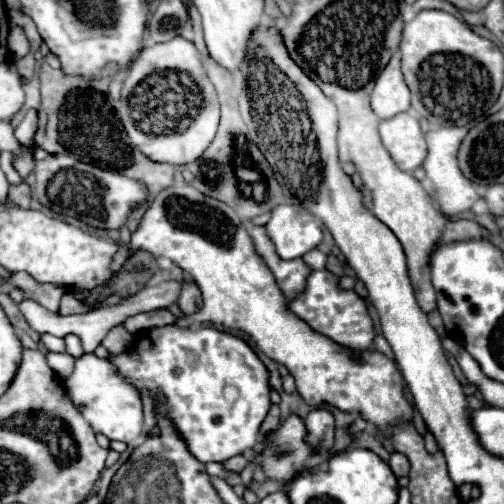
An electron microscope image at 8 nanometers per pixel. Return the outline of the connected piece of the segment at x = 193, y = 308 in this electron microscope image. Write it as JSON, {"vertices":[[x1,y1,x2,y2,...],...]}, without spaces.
{"vertices":[[185,284,183,286,183,292,181,292,179,300,177,300,177,304,179,304,179,308,181,308,181,312,185,316,195,314,201,308,201,304,203,304,203,298,201,298,199,288,195,284]]}

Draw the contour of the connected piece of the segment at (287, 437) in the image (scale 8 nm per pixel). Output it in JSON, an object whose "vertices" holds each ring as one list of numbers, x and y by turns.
{"vertices":[[289,416,275,432,267,436,263,452,257,456,257,464,265,478,291,480,303,470,313,456,313,450,305,444,305,426,299,416]]}

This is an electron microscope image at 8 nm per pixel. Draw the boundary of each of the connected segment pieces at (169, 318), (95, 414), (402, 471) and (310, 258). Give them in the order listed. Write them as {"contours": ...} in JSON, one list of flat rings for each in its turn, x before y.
{"contours":[[[161,308,161,310,153,310,153,312,143,312,143,314,137,314,137,316,131,316,123,322,123,328,131,334,137,334,141,330,149,330,149,328,155,328,155,326,167,326,167,324,173,324,175,322,175,316]],[[83,354,77,358,73,374,65,380,65,390,93,430,103,432,109,440,121,440,129,444,143,434,141,394,109,360,101,360,95,354]],[[395,452,395,454,391,454,391,458,389,458,389,468,393,470,393,474,395,474,397,478,401,478,401,476,407,476,407,472,409,472,409,462,407,462,407,458,405,458,403,454]],[[311,250,303,256,303,262,311,268,311,270,323,270,325,268,325,262,327,262,327,254,323,254,321,250]]]}

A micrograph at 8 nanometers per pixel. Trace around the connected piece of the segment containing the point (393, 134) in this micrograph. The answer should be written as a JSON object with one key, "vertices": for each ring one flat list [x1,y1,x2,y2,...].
{"vertices":[[407,112,397,114,389,120,381,120,379,134,383,146,401,170,413,172,425,160,427,146,419,120,409,116]]}

